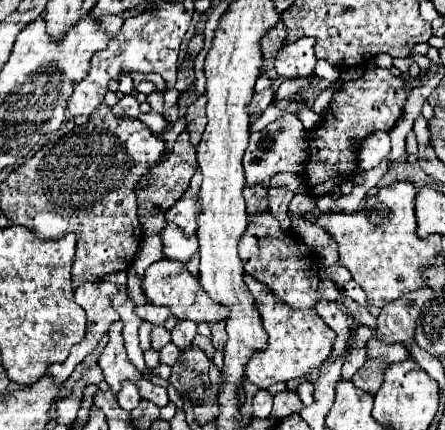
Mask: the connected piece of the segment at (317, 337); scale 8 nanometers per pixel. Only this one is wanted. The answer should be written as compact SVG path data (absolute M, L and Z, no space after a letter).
M245 275L247 289L255 297L255 309L259 311L265 331L269 335L267 349L253 353L245 367L245 377L257 385L259 389L267 389L277 381L289 381L297 377L305 377L311 369L323 365L323 361L331 355L331 347L335 341L335 331L327 327L327 323L315 311L297 311L279 301L265 283L259 283L255 277Z

